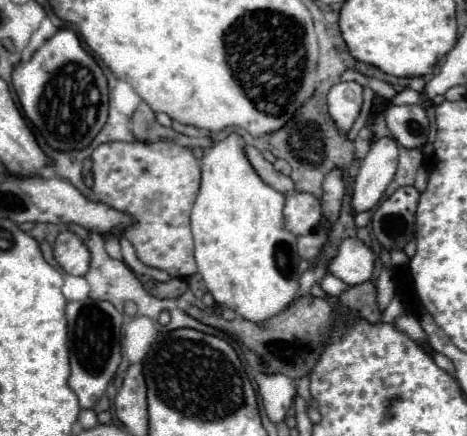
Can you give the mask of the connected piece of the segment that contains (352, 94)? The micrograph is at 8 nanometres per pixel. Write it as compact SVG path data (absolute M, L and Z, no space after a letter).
M338 82L328 92L328 114L340 134L348 134L362 108L362 86L358 82Z

